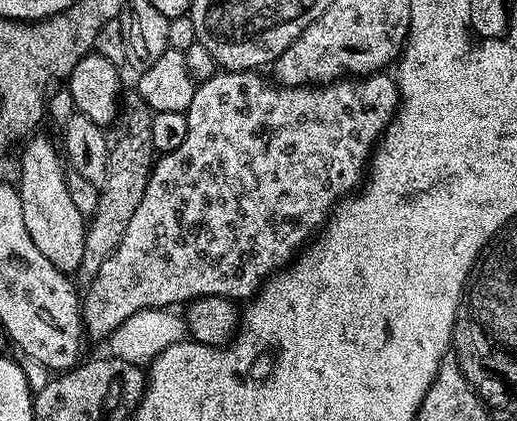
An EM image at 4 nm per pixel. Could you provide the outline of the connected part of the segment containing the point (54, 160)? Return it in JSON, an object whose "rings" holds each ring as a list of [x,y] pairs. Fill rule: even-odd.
{"rings":[[[35,136],[26,138],[27,146],[19,157],[17,188],[21,199],[21,211],[25,214],[25,231],[29,231],[34,245],[41,251],[41,255],[45,255],[45,259],[49,259],[49,263],[53,263],[53,267],[71,275],[81,263],[89,225],[85,216],[73,203],[73,195],[67,186],[69,173],[56,142],[54,145],[47,137]]]}

